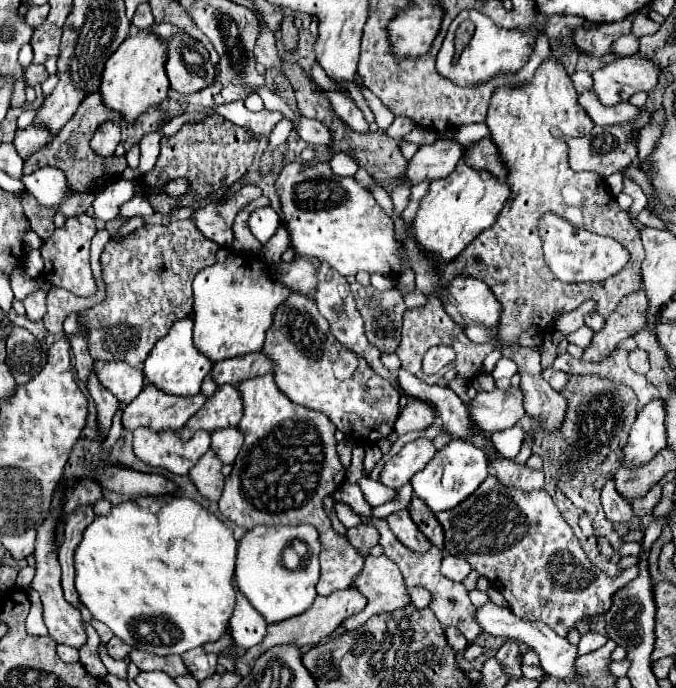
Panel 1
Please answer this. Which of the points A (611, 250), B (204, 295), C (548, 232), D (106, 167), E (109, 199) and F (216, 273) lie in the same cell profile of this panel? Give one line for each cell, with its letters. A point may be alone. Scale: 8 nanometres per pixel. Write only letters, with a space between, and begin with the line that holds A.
A C
B F
D
E

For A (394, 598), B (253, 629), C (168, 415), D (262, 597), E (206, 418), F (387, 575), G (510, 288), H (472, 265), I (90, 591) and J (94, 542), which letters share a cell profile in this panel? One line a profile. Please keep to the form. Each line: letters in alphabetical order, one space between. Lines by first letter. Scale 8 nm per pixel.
A F
B
C
D
E
G H
I J

